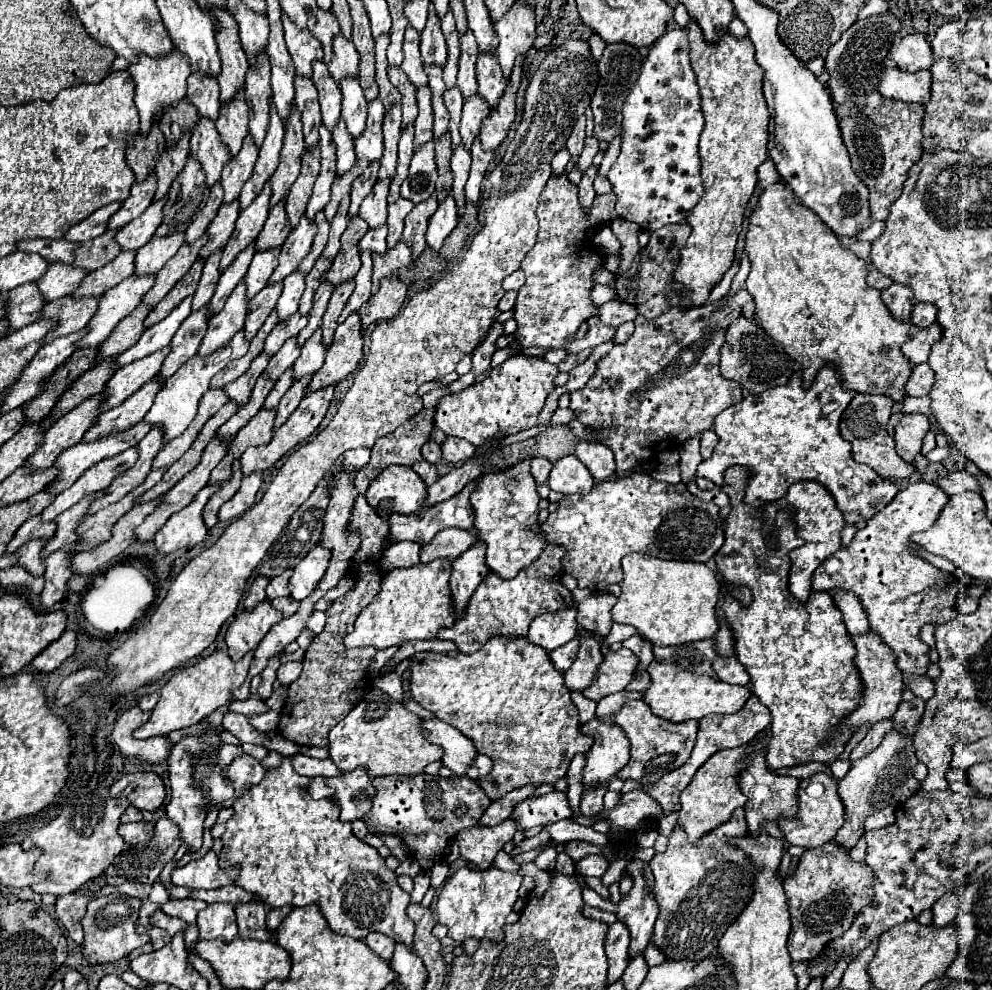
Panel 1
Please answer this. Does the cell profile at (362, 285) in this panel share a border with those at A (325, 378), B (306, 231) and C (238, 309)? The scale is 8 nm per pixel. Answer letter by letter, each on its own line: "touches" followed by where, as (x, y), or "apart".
A: touches (348, 316)
B: apart
C: apart

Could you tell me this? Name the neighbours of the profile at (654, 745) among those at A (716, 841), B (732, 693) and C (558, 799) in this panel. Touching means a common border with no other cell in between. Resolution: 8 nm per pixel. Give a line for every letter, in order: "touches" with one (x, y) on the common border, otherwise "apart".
A: apart
B: touches (665, 719)
C: apart

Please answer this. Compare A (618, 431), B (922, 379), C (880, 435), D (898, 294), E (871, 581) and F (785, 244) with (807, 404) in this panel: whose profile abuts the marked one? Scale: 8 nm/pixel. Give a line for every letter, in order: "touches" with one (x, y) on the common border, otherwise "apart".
A: touches (724, 409)
B: apart
C: touches (864, 463)
D: apart
E: touches (885, 506)
F: touches (816, 375)

